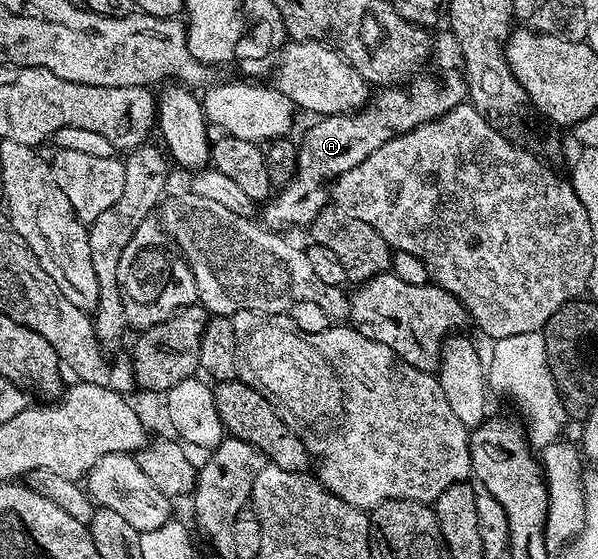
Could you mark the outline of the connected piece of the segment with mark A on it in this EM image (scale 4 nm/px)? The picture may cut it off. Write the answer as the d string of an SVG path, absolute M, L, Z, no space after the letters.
M444 32L432 39L432 62L433 74L422 73L414 77L413 86L387 86L378 89L367 105L356 112L318 117L317 123L299 139L297 170L293 180L276 191L277 198L275 194L264 203L264 225L274 232L284 231L284 226L308 227L322 208L330 205L331 194L327 187L333 179L343 172L351 172L355 164L363 164L363 160L367 160L367 156L371 156L371 152L375 152L375 148L387 140L411 132L462 105L467 98L465 64L462 49L453 34Z

